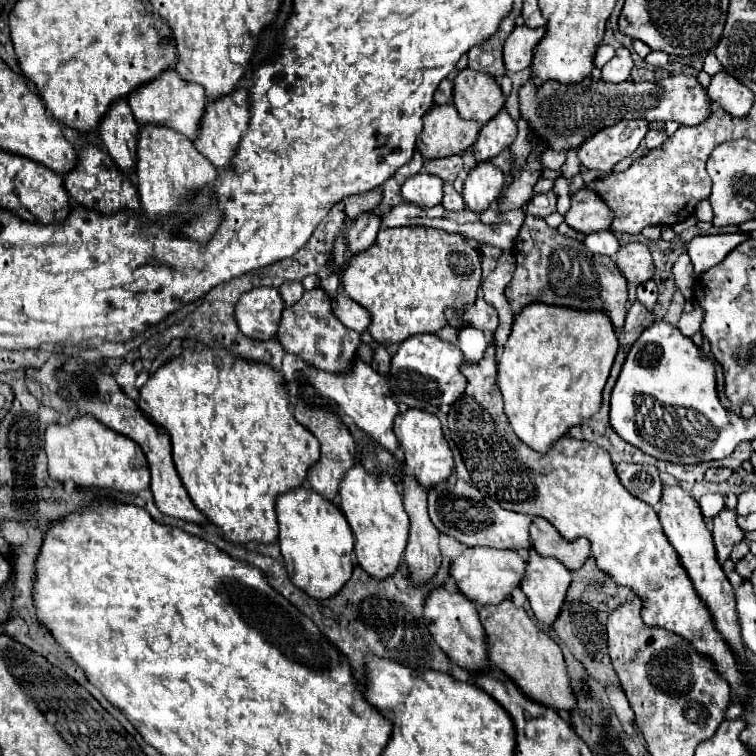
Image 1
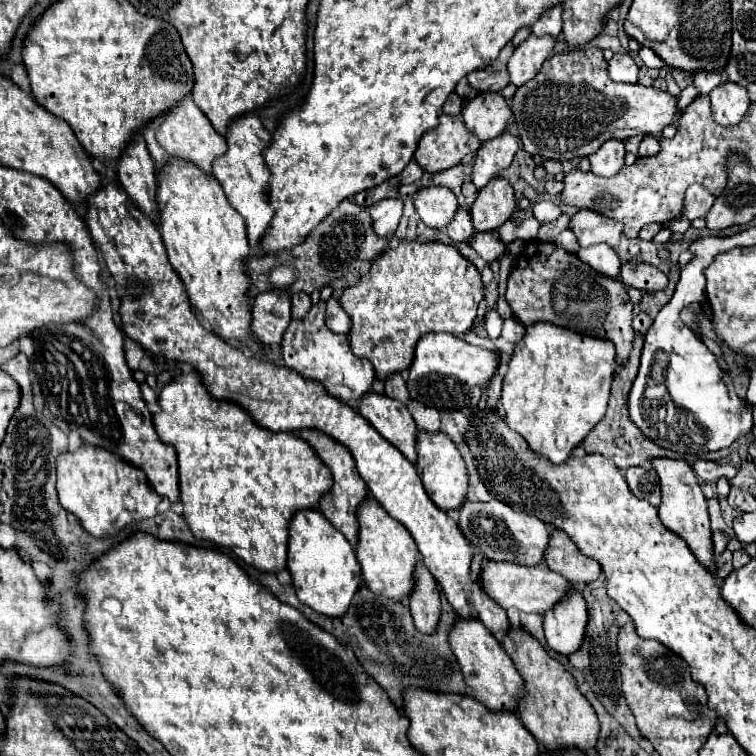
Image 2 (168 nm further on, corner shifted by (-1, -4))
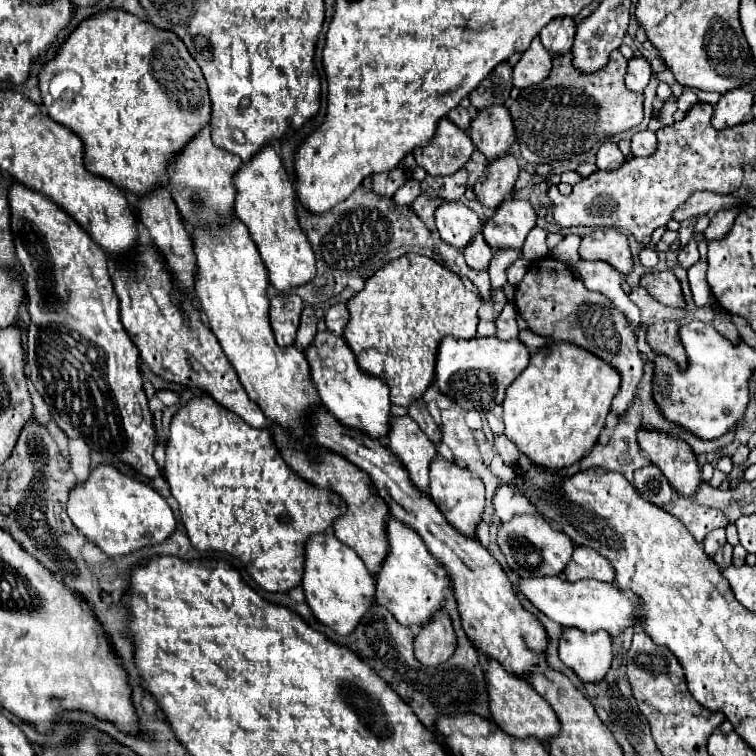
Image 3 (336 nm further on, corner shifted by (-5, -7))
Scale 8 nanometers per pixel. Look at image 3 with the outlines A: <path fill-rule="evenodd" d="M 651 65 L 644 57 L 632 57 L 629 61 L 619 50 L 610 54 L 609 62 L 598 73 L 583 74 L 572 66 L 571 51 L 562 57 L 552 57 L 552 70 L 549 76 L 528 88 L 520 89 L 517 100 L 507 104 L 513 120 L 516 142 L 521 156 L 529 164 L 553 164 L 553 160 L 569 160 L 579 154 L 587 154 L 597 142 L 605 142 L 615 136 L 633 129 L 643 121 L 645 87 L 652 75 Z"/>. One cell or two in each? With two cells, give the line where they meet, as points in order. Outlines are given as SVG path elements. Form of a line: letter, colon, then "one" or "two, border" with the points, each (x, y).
A: two, border (628, 61), (624, 83), (632, 91), (641, 93)

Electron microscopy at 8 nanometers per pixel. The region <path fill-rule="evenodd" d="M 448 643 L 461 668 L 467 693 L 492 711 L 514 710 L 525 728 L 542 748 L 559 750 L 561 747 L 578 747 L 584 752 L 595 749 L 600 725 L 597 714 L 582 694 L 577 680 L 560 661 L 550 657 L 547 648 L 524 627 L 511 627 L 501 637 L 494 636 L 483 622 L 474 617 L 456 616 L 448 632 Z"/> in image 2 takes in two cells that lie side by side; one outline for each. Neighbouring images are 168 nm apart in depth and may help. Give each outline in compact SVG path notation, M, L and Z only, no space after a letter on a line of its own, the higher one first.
M456 616L448 632L448 643L461 668L467 693L492 711L516 710L523 686L517 668L511 657L500 645L499 637L494 636L483 622L474 617Z
M510 626L510 629L499 637L499 640L505 653L511 657L520 678L523 679L518 706L515 710L516 715L525 725L525 728L535 737L536 741L540 743L540 746L550 750L559 750L561 747L572 746L578 747L584 752L587 749L595 749L600 729L597 714L595 714L591 704L587 702L587 698L582 694L582 689L578 686L577 680L565 668L565 665L557 661L556 658L550 657L546 650L547 648L544 649L538 639L524 627L515 629L515 627Z

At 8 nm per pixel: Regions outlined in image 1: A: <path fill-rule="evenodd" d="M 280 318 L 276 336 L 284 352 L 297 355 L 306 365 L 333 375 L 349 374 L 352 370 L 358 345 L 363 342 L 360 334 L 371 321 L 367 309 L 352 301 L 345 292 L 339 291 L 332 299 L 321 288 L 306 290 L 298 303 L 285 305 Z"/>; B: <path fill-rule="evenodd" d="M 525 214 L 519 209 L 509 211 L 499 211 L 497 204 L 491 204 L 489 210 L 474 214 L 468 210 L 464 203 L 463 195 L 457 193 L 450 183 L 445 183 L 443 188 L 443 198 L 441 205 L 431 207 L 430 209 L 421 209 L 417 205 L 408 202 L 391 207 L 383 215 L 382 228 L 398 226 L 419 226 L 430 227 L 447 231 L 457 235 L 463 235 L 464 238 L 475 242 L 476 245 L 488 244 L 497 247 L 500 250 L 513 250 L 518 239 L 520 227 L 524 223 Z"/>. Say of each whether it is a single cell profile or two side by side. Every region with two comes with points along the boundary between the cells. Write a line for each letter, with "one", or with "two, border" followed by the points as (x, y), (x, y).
A: two, border (332, 299), (331, 311), (346, 326), (360, 333)
B: two, border (440, 205), (451, 211), (465, 208)

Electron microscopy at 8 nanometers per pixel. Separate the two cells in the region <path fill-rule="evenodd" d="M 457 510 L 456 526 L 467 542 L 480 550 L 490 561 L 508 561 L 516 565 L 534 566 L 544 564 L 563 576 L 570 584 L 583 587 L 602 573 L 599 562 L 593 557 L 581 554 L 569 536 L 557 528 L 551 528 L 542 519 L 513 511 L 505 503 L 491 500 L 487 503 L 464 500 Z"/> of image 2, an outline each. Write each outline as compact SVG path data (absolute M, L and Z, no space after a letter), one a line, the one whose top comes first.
M464 500L457 510L456 526L467 542L480 550L490 561L508 561L516 565L534 566L543 563L543 552L548 546L551 527L542 519L513 511L505 503Z
M557 528L550 530L549 543L543 552L543 564L578 587L597 580L602 573L599 562L581 554L569 536Z

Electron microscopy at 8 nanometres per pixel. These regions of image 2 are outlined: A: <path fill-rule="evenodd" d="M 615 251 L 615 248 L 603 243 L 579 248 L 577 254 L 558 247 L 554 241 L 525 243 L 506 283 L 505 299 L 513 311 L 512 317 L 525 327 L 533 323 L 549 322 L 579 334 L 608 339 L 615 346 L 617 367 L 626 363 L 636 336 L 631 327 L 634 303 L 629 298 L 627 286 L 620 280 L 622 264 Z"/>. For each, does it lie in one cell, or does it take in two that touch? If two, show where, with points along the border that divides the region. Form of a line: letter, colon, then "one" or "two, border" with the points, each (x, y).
A: two, border (577, 254), (581, 260), (595, 270), (619, 279)

